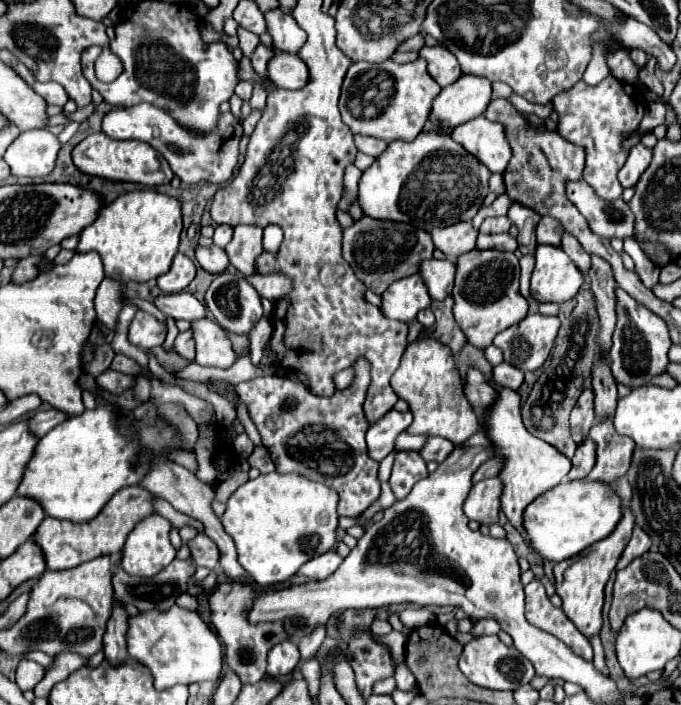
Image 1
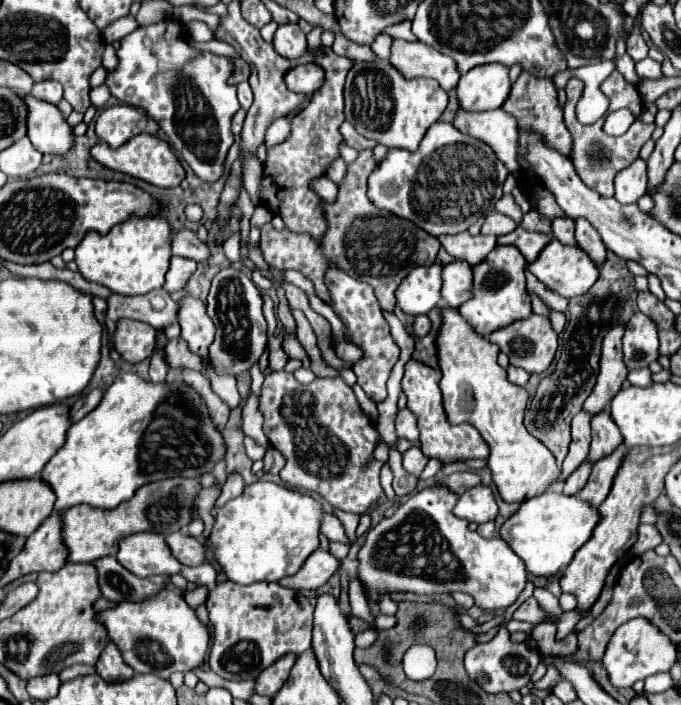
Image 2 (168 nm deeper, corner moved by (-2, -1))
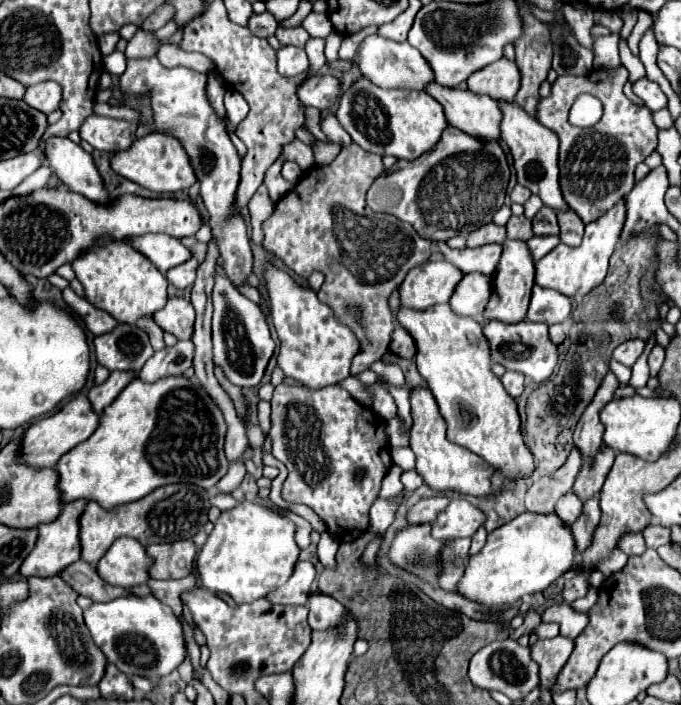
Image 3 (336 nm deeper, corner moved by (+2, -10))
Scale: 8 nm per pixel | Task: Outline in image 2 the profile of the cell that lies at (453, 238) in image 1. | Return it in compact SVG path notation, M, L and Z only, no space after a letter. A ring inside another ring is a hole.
M467 231L459 233L459 235L441 235L439 241L451 257L463 259L471 265L481 263L497 245L495 235L475 235L475 237L471 237Z

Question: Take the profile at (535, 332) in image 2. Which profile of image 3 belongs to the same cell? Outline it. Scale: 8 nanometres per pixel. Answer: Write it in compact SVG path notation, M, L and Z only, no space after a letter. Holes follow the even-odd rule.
M489 322L483 326L483 334L491 346L493 362L499 362L507 370L521 372L533 382L545 382L555 366L557 366L557 346L549 340L547 324L533 324L533 322L519 322L519 324L503 324L503 322Z

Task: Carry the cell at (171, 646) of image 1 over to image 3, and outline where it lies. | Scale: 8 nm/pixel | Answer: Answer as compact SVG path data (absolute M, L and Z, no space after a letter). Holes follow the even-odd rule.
M153 594L125 596L107 604L93 604L83 612L83 616L95 644L101 648L107 660L127 676L159 680L177 670L187 656L185 634L179 618Z

